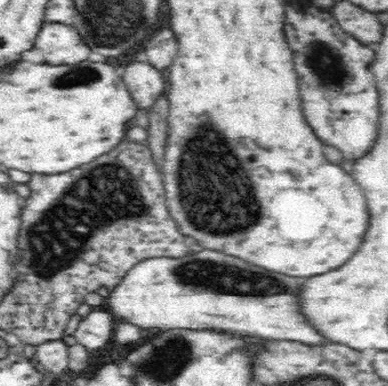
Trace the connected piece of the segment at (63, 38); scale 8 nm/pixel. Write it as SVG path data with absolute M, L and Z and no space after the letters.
M47 23L37 37L35 48L43 53L46 64L51 65L79 64L92 53L74 26L61 23Z

